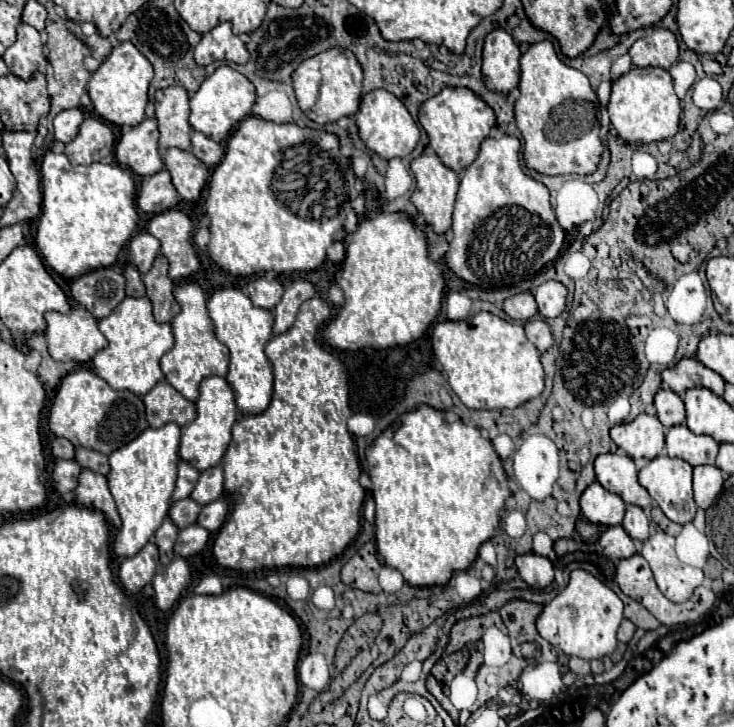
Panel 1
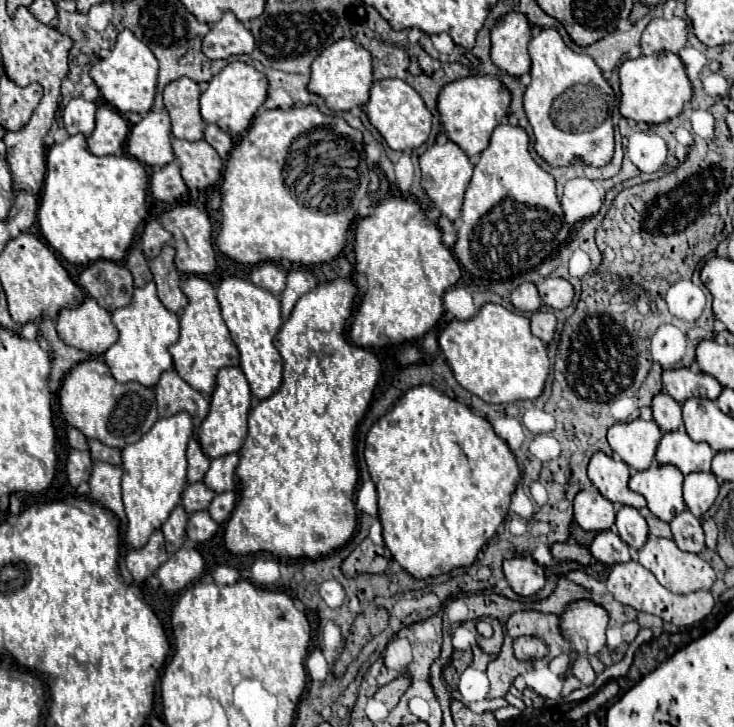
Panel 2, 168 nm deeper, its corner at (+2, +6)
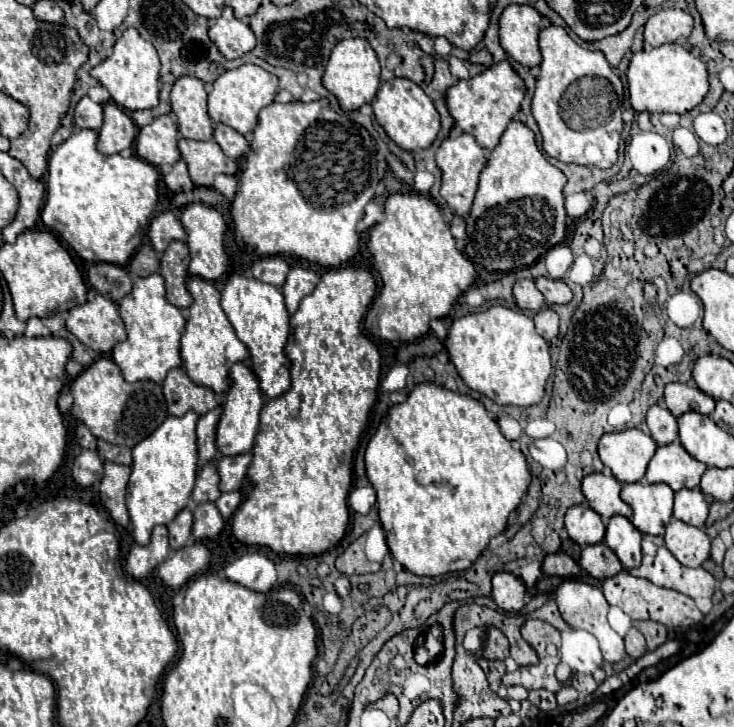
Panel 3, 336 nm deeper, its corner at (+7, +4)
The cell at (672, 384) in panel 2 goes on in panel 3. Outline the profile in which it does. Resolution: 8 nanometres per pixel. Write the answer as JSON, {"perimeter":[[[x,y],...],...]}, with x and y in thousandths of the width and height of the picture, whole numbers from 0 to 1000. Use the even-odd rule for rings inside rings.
{"perimeter":[[[911,527],[906,532],[906,554],[909,554],[909,563],[920,574],[939,568],[939,565],[969,571],[974,563],[974,552],[939,527]]]}

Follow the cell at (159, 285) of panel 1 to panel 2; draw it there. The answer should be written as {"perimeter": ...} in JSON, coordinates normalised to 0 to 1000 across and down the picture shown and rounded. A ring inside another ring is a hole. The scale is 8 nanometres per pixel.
{"perimeter":[[[223,337],[218,351],[204,359],[204,373],[210,378],[215,411],[221,420],[234,431],[245,431],[256,420],[256,411],[245,400],[245,378],[237,367],[237,348],[240,345],[234,337]]]}

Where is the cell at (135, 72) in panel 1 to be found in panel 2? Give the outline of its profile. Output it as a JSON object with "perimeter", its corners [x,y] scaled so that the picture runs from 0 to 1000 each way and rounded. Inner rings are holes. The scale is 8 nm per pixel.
{"perimeter":[[[169,40],[161,48],[158,62],[153,65],[150,76],[144,81],[136,81],[125,95],[123,95],[125,111],[134,117],[139,136],[158,150],[161,155],[202,155],[207,142],[210,142],[210,128],[213,128],[213,106],[215,106],[215,84],[207,76],[207,70],[191,59],[174,40]]]}

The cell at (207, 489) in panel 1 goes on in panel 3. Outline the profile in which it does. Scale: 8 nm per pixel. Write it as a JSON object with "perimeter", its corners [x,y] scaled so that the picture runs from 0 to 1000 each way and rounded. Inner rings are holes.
{"perimeter":[[[342,623],[296,631],[298,634],[298,653],[301,653],[298,673],[301,675],[323,675],[323,673],[328,673],[342,631],[345,631]]]}

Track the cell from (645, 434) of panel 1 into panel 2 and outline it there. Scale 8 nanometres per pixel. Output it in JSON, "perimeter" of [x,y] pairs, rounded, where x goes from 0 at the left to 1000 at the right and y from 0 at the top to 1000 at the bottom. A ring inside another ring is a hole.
{"perimeter":[[[872,574],[858,582],[839,582],[828,590],[834,620],[861,645],[883,645],[888,640],[899,601],[899,587]]]}

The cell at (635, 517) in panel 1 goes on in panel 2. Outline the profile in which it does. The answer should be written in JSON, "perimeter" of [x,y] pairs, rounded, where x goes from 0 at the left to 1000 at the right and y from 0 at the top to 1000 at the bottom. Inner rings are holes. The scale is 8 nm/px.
{"perimeter":[[[856,695],[842,700],[842,706],[839,706],[839,728],[842,728],[842,736],[858,752],[866,752],[866,755],[872,755],[883,741],[880,714],[872,708],[869,700],[856,697]]]}

